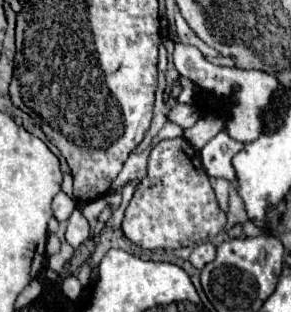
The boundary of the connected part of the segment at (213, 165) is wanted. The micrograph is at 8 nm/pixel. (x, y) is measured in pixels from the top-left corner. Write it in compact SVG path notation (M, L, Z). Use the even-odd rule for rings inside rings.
M221 131L217 137L213 137L201 151L201 163L207 175L211 177L223 177L227 181L235 181L235 169L231 159L245 147L245 143L239 143L231 139L225 131Z

